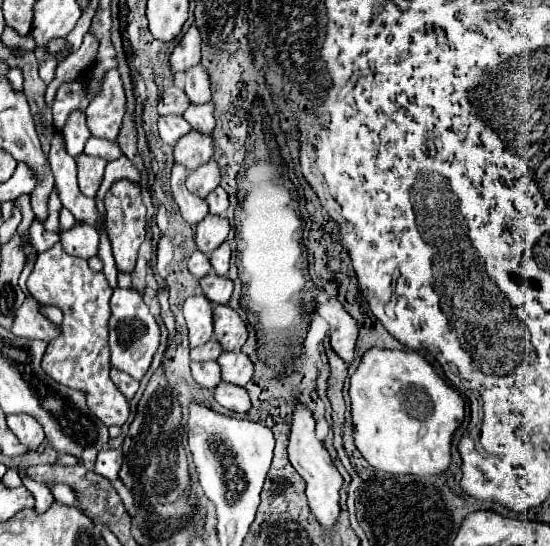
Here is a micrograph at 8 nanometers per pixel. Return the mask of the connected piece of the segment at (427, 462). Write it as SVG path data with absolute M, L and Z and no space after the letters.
M370 348L350 376L356 448L370 466L392 474L430 476L450 464L450 440L464 420L464 400L418 354Z

